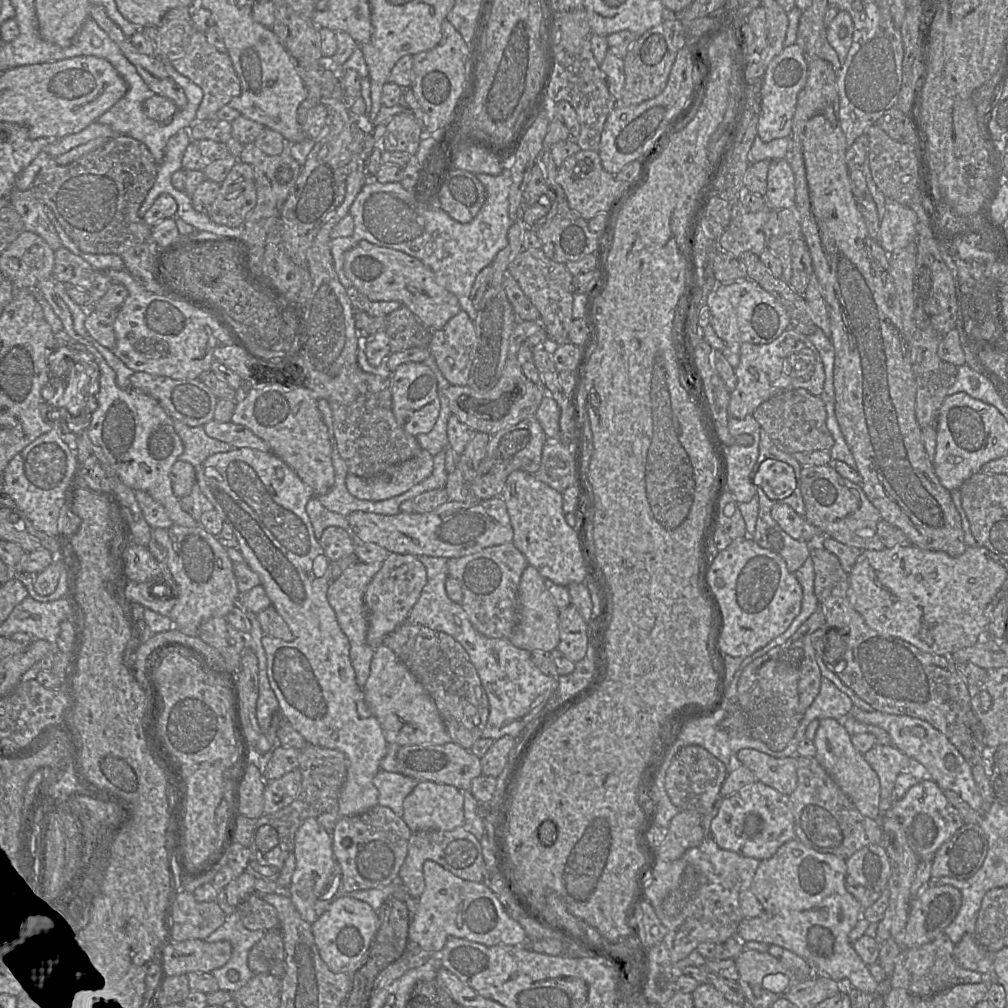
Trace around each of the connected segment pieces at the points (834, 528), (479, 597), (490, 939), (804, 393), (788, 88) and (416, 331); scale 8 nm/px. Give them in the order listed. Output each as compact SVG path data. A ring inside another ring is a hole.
M830 465L805 466L801 469L801 494L805 504L805 519L822 534L861 550L883 550L885 545L877 533L881 519L863 488L841 476Z
M513 542L487 547L477 553L447 560L448 577L453 577L461 585L463 599L461 606L466 612L473 627L487 638L509 639L519 622L518 587L521 575L528 566L525 556L515 547Z
M432 860L423 864L425 889L417 899L417 909L409 928L409 938L431 954L438 954L449 937L485 946L523 945L527 935L504 909L495 894L483 883L455 876Z
M797 388L781 392L759 405L752 415L774 445L788 454L830 451L834 445L834 439L826 426L827 413L824 401L805 389Z
M797 43L785 46L769 63L763 76L761 111L757 126L758 136L762 141L770 142L777 138L791 137L798 94L806 84L807 73L807 61Z
M401 306L388 315L385 331L389 337L391 353L412 347L428 347L433 332L424 327L406 306Z

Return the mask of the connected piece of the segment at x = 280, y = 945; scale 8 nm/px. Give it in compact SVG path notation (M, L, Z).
M272 928L248 954L248 966L254 974L270 974L282 978L285 972L285 949L281 929Z

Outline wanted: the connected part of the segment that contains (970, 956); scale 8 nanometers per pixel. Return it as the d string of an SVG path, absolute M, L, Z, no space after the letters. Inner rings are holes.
M965 934L955 944L953 956L956 963L963 969L988 975L993 970L993 955L983 949L971 934Z

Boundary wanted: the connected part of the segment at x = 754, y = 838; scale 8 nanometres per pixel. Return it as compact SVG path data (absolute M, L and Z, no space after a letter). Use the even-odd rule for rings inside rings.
M760 781L723 797L710 827L711 835L720 848L759 861L771 858L785 842L796 838L789 795L782 794Z

